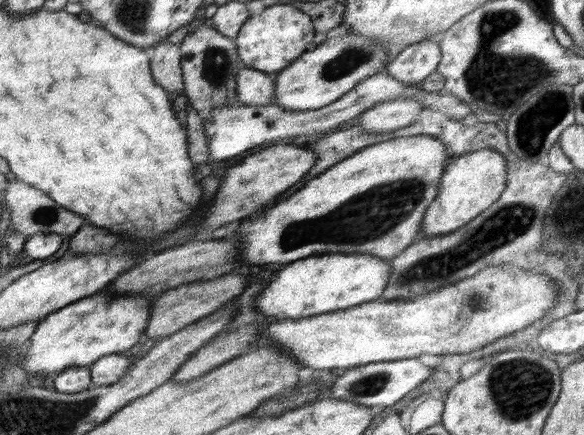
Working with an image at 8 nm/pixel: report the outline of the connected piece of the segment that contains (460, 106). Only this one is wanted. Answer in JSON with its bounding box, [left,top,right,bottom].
[205,70,478,161]

